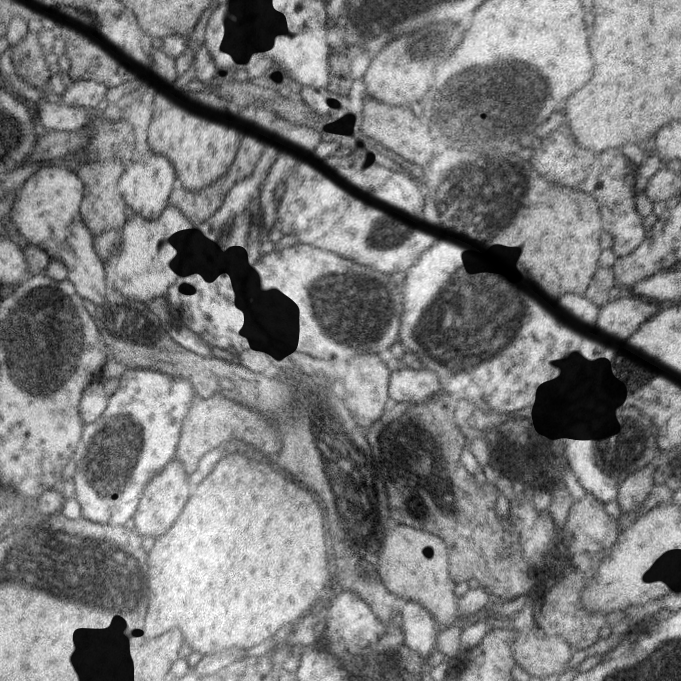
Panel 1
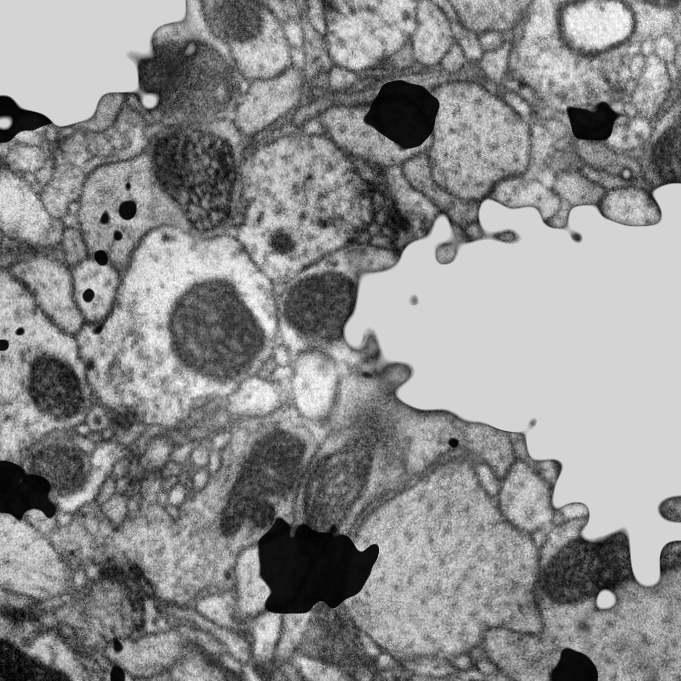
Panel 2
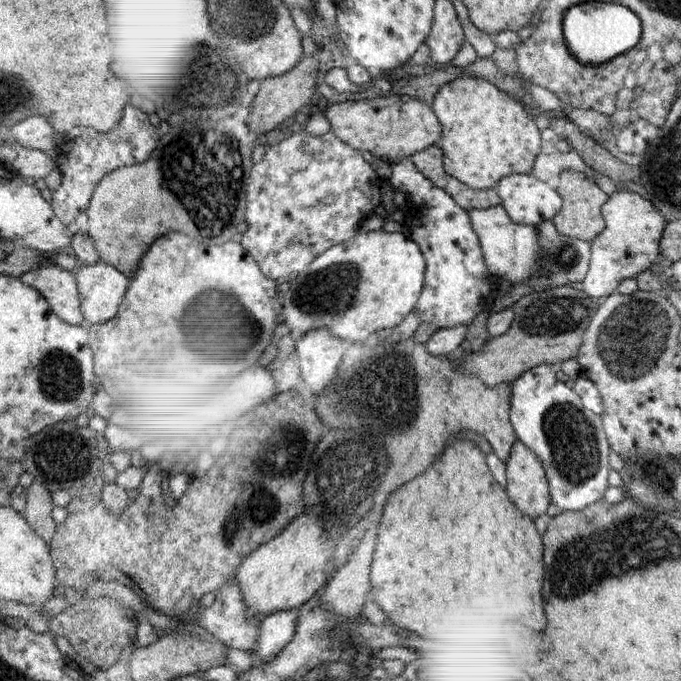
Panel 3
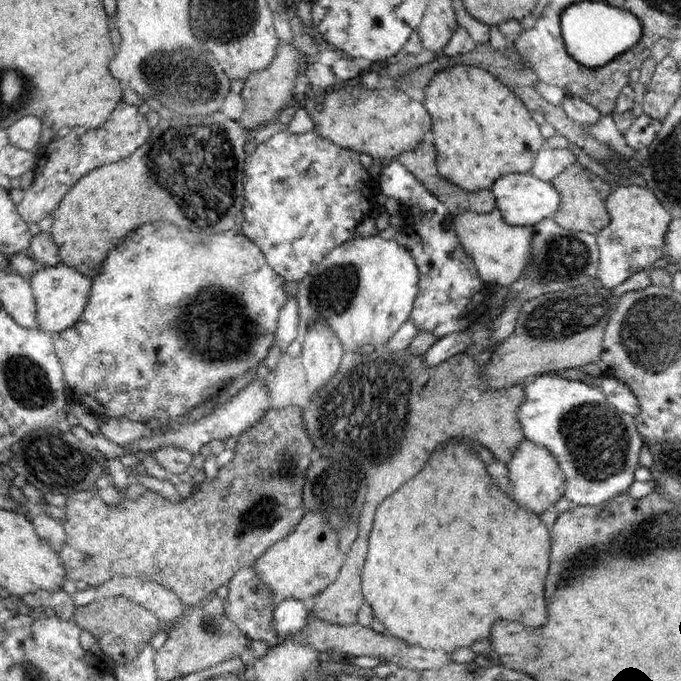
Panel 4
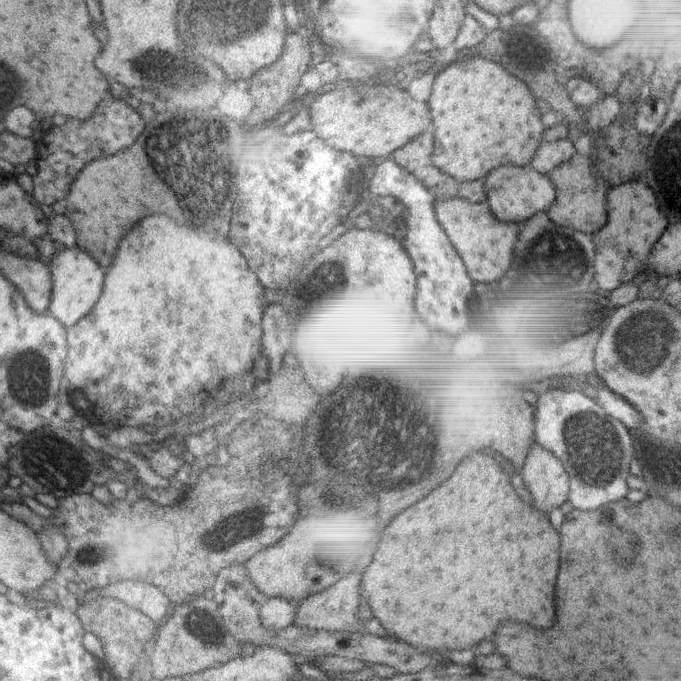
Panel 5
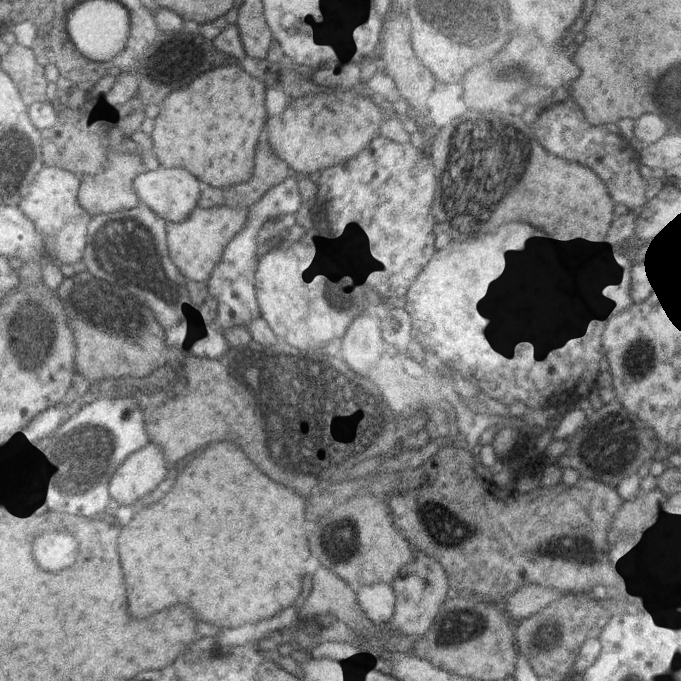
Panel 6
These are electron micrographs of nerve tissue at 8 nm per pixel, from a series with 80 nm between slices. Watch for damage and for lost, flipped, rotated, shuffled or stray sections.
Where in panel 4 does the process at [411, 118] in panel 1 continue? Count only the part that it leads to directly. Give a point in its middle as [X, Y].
[265, 92]

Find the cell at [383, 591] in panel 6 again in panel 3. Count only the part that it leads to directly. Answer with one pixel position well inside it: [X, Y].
[279, 628]

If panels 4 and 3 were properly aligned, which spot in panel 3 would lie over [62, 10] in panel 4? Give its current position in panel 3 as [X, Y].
[60, 12]

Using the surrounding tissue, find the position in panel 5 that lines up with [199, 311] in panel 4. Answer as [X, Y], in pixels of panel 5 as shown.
[191, 315]

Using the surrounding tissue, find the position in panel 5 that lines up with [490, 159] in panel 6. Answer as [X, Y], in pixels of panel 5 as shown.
[185, 152]

